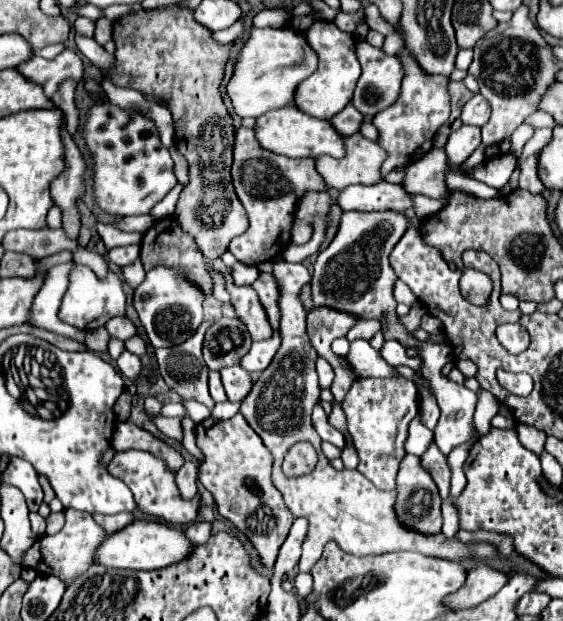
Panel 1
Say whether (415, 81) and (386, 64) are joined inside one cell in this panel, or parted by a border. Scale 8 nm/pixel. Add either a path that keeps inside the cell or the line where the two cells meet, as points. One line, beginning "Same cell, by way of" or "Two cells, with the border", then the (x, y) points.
Two cells, with the border (370, 120), (380, 111), (386, 110), (390, 105), (397, 103), (398, 97), (401, 95), (402, 81), (405, 79), (405, 67), (403, 66), (401, 56)

